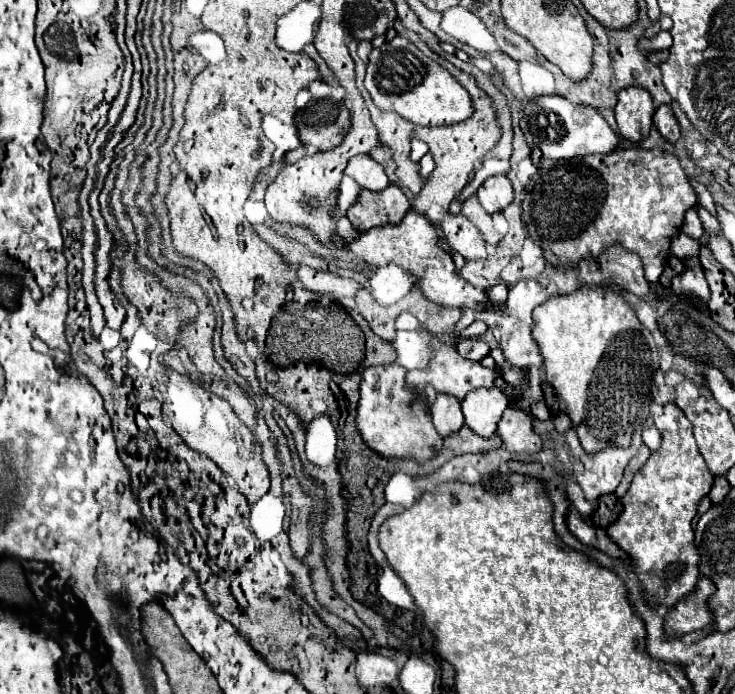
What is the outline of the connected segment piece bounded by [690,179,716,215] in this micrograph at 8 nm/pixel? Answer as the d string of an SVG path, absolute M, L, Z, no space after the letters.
M690 179L690 183L692 183L692 187L694 187L694 189L696 189L696 193L698 193L698 203L700 203L700 205L704 205L712 215L716 215L716 205L714 205L714 201L712 201L710 191L708 191L702 183L698 183L696 179Z

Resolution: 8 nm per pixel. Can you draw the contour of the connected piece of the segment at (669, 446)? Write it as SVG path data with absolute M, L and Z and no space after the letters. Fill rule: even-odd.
M664 405L662 415L654 417L654 423L662 433L662 445L634 475L630 489L622 497L622 515L606 529L608 537L626 553L628 571L636 579L652 611L662 605L674 607L698 581L698 553L690 521L696 515L698 501L714 483L714 475L700 457L692 437L692 425L682 409Z

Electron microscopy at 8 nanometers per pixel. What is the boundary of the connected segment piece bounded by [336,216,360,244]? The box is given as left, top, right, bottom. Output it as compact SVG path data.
M346 216L337 220L336 232L347 244L354 241L360 235L360 232L353 227Z

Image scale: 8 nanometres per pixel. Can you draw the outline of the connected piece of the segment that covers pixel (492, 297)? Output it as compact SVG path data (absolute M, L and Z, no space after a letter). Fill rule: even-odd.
M505 283L498 284L488 291L488 296L490 301L489 306L504 304L508 297L508 287Z

